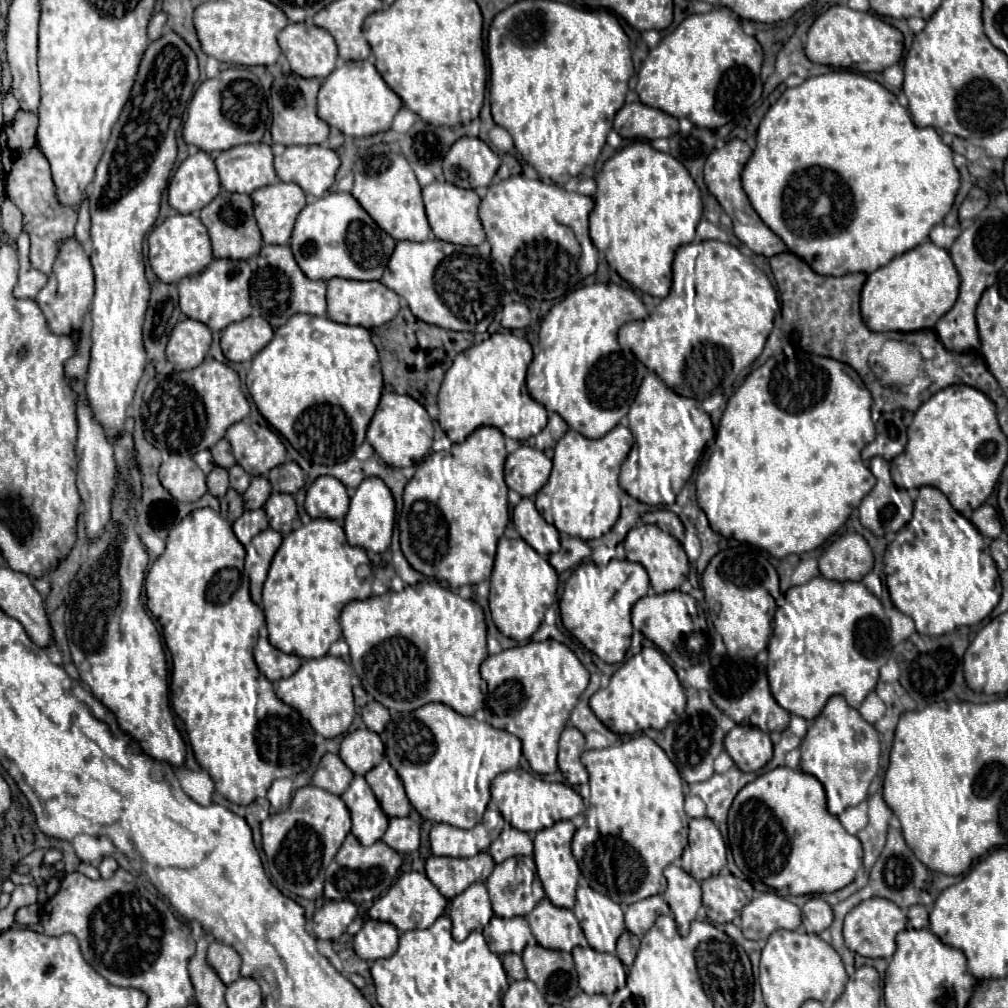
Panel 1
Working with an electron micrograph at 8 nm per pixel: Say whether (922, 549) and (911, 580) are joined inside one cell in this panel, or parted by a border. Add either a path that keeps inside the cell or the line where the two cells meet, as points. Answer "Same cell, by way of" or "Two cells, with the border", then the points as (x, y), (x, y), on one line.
Same cell, by way of (911, 575)

